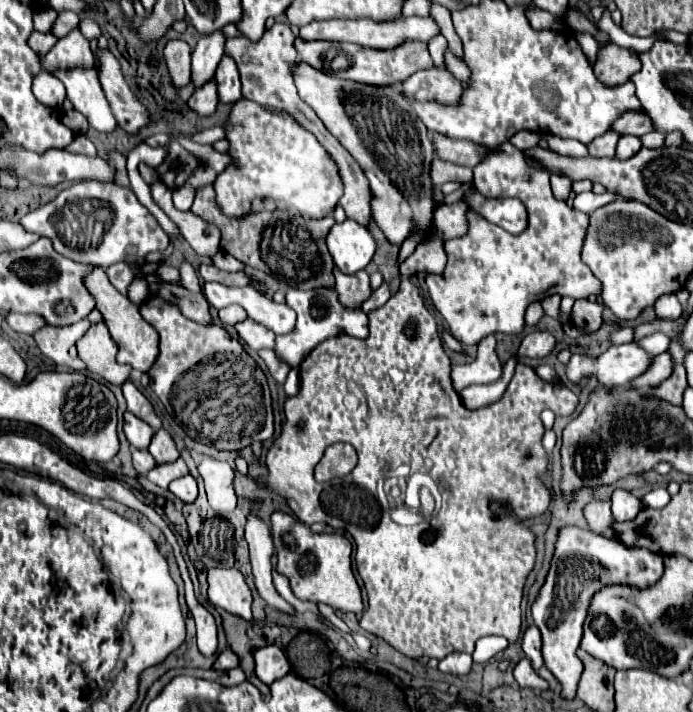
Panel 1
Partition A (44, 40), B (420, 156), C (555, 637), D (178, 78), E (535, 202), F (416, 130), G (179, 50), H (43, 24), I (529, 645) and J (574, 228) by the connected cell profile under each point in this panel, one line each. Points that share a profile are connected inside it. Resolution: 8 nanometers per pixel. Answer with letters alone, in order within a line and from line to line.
A
B F
C
D G
E J
H
I

